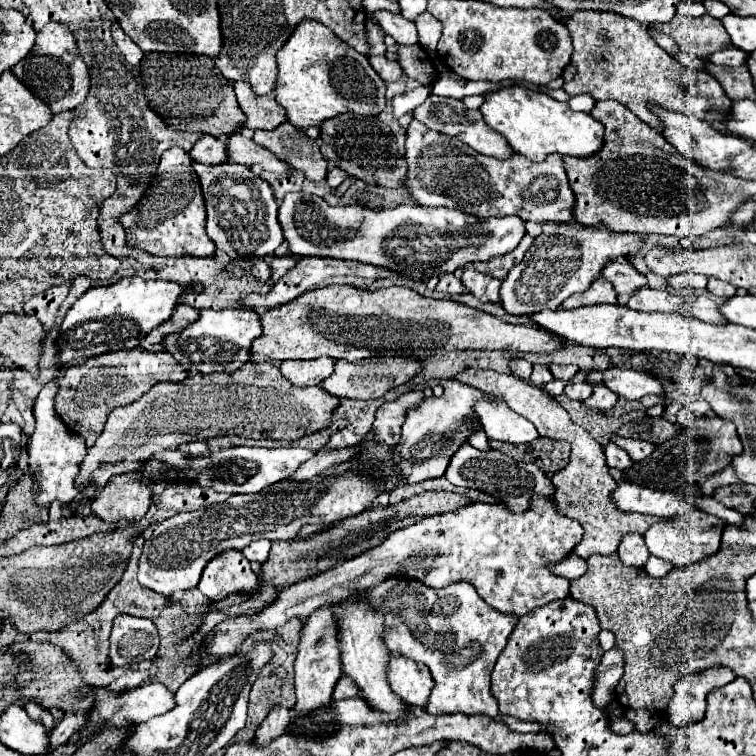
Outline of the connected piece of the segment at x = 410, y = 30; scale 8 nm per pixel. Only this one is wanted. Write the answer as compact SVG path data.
M376 12L376 18L378 18L382 30L388 36L392 36L396 40L396 44L402 44L402 46L418 44L418 34L416 34L414 22L402 18L402 16L394 16L392 12Z

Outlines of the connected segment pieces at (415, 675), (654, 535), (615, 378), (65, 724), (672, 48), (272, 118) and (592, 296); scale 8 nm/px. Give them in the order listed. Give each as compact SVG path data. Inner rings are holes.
M394 656L388 664L388 682L406 704L426 708L430 690L434 686L430 670L416 660Z
M692 508L690 514L682 514L680 518L668 518L668 520L662 520L662 522L650 526L650 530L644 534L644 540L646 540L646 546L652 556L658 556L658 558L668 560L674 566L682 568L682 566L690 566L690 564L700 562L702 558L718 552L724 526L726 526L726 522L722 518L716 518L716 516L710 516L706 512Z
M610 366L602 374L604 374L602 382L626 400L640 400L642 396L648 396L648 394L664 394L662 384L646 372Z
M72 714L72 716L64 716L60 720L60 724L52 730L52 744L54 746L60 746L60 744L66 744L74 734L76 730L82 728L82 722L86 722L86 714Z
M648 28L648 31L656 43L666 50L669 54L679 54L680 50L673 38L670 36L657 32L653 28Z
M244 80L234 84L234 92L240 108L246 114L246 128L250 130L274 130L286 122L286 110L276 102L274 92L266 96L256 96L252 86Z
M602 276L590 284L590 290L566 298L566 302L562 302L562 308L580 308L590 304L616 304L614 288Z

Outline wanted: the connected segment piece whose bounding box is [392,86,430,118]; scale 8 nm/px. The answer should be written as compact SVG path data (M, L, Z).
M420 86L420 88L416 88L416 90L410 90L410 92L404 92L404 94L396 96L396 98L392 100L392 106L394 106L394 118L400 118L400 116L406 114L408 110L420 106L428 96L430 96L428 86Z

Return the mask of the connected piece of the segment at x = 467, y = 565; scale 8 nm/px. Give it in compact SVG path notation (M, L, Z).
M540 496L532 500L530 510L524 514L512 514L498 504L468 504L456 512L428 516L404 530L392 532L382 544L362 552L358 558L342 562L308 580L284 586L278 600L254 618L240 616L222 622L204 640L204 654L198 660L202 660L200 666L208 666L238 652L246 636L256 630L276 629L294 616L304 620L314 610L340 602L354 594L354 590L374 588L386 578L418 580L436 590L454 582L470 582L476 586L478 596L494 610L520 618L538 606L570 596L570 582L556 576L548 564L556 564L572 554L582 536L584 528L576 520L560 514L550 498Z

